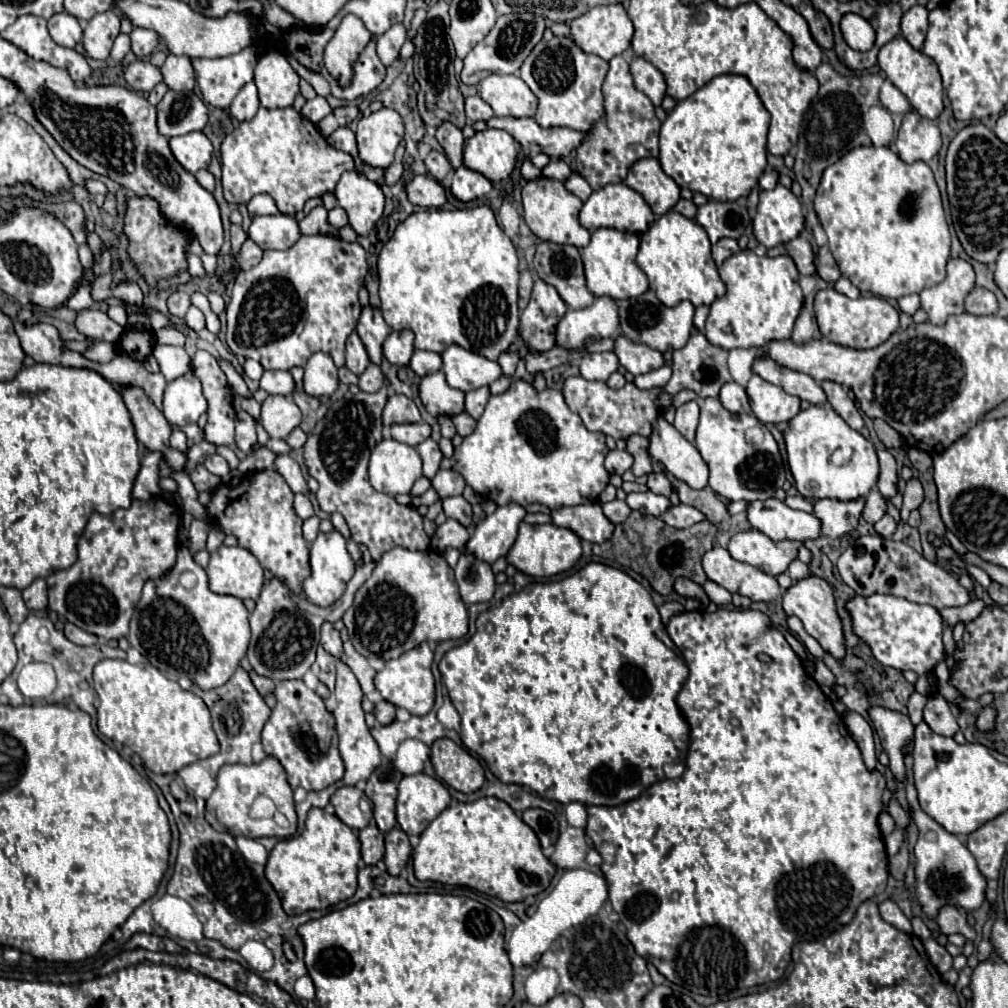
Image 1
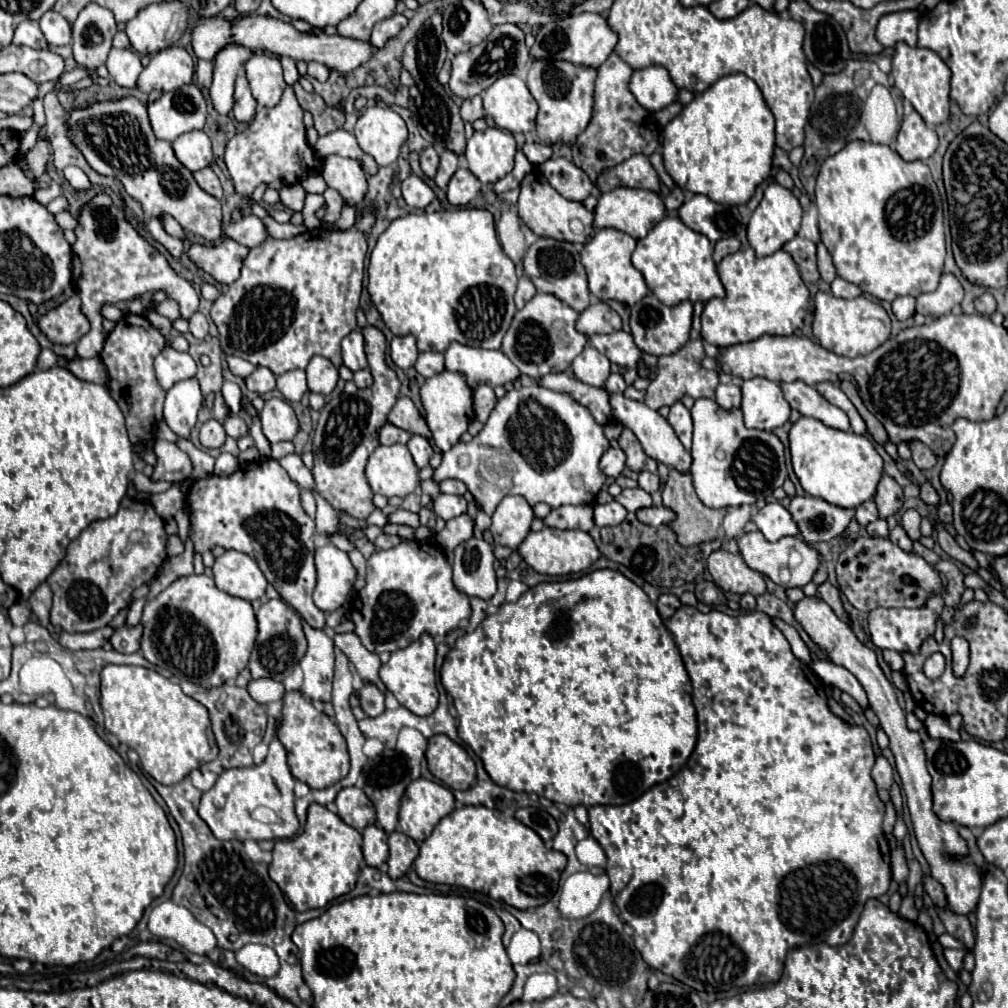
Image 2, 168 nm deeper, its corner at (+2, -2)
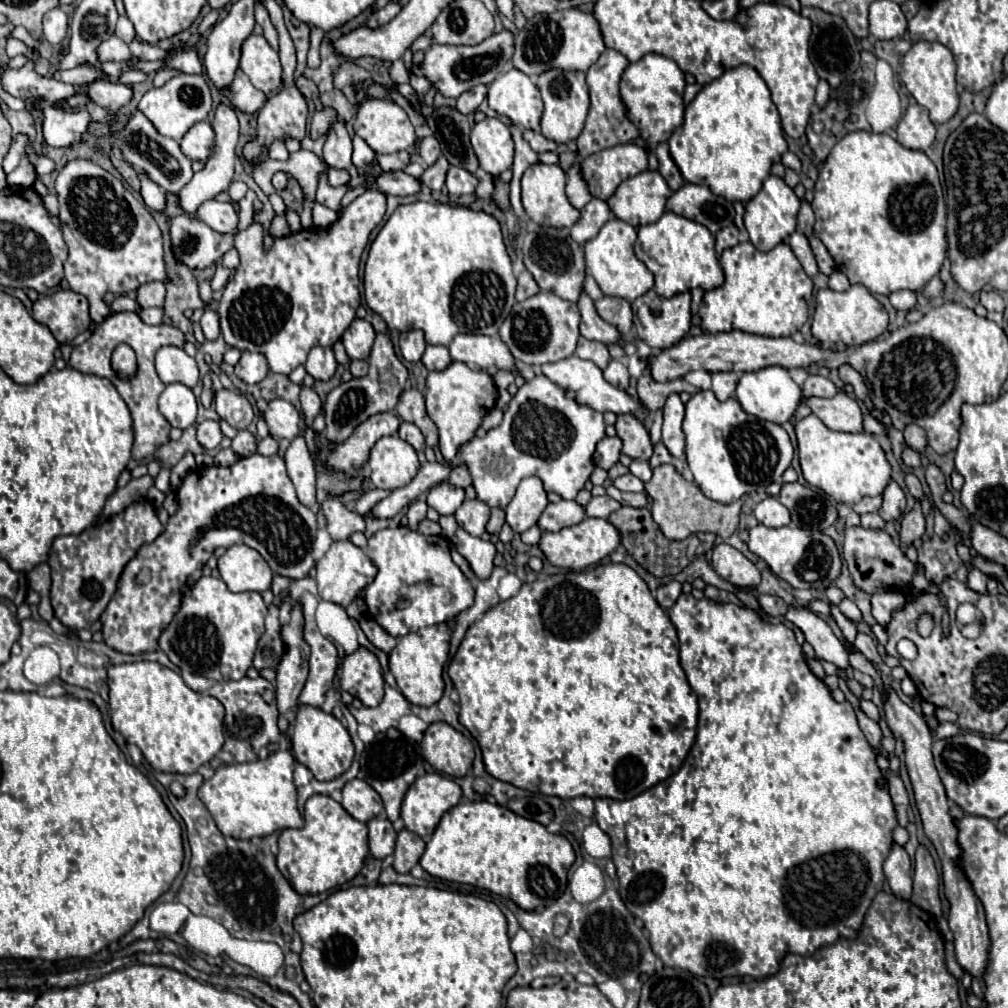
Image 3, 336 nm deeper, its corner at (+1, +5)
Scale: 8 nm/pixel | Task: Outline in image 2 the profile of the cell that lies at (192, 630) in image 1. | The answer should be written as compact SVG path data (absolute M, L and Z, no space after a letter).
M188 575L176 579L168 589L164 589L158 597L146 603L142 623L144 657L154 665L164 663L174 677L186 677L188 681L200 683L206 689L208 685L224 685L238 677L238 673L248 665L248 657L258 635L258 623L252 605L246 599L238 599L220 591L214 585L214 579L206 575Z

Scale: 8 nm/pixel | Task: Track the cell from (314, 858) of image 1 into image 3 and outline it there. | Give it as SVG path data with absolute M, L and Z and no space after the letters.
M315 794L305 802L305 826L301 830L283 830L279 836L279 852L277 852L277 868L293 884L295 892L301 896L307 894L323 894L335 886L343 886L351 882L369 852L367 848L367 826L359 820L353 820L329 796Z

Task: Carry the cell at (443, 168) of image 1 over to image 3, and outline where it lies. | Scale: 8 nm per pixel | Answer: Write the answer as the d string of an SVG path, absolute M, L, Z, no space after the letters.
M429 136L429 138L423 138L421 142L419 142L419 156L423 158L423 164L425 166L431 166L431 164L435 164L435 160L441 156L441 148L439 148L439 142L433 138L433 136Z

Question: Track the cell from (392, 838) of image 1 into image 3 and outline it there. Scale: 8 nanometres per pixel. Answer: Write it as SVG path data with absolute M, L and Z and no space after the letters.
M403 828L397 834L397 844L395 844L395 854L393 854L395 872L399 872L399 874L409 872L419 862L423 850L425 850L425 842L421 840L421 836Z

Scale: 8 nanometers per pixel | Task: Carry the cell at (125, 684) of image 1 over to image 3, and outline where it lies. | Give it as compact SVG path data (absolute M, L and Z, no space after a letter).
M141 660L131 664L109 666L107 674L113 728L119 730L127 742L139 746L153 770L193 774L201 764L207 764L219 754L219 750L223 748L223 704L217 698L193 692L185 686L183 678L177 672L161 666L159 662Z

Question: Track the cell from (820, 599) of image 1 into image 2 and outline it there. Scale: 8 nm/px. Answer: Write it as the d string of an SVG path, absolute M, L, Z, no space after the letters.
M820 597L802 599L794 609L794 617L796 617L796 621L802 623L802 627L814 639L814 643L836 665L846 667L864 687L868 701L870 701L870 707L876 713L876 717L880 719L880 725L890 739L890 751L896 759L896 769L898 769L898 775L902 779L906 803L908 803L910 817L912 817L914 831L916 831L916 839L918 839L918 845L920 845L920 849L922 849L922 853L924 853L924 857L932 869L932 877L942 883L950 911L954 911L958 915L972 913L978 905L978 899L980 899L982 875L970 857L966 841L958 835L956 825L952 821L938 819L938 815L932 809L932 789L930 789L932 777L926 769L926 755L924 755L924 747L922 747L922 737L918 731L910 731L906 727L906 713L898 705L894 685L882 673L878 659L876 659L876 653L872 649L868 649L864 643L860 643L856 639L854 631L842 619L838 619L836 613L828 607L828 603L824 603Z

